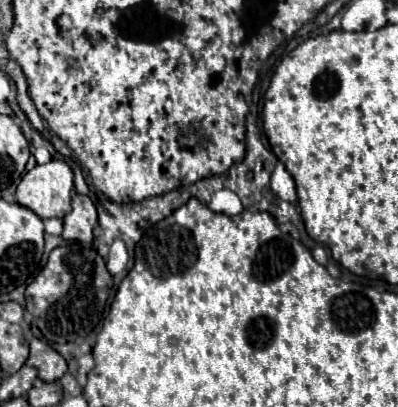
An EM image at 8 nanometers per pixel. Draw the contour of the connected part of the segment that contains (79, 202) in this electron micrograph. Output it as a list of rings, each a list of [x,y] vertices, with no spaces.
[[[74,195],[72,197],[72,211],[64,217],[64,239],[80,241],[80,243],[92,243],[92,229],[98,223],[96,207],[86,195]]]

